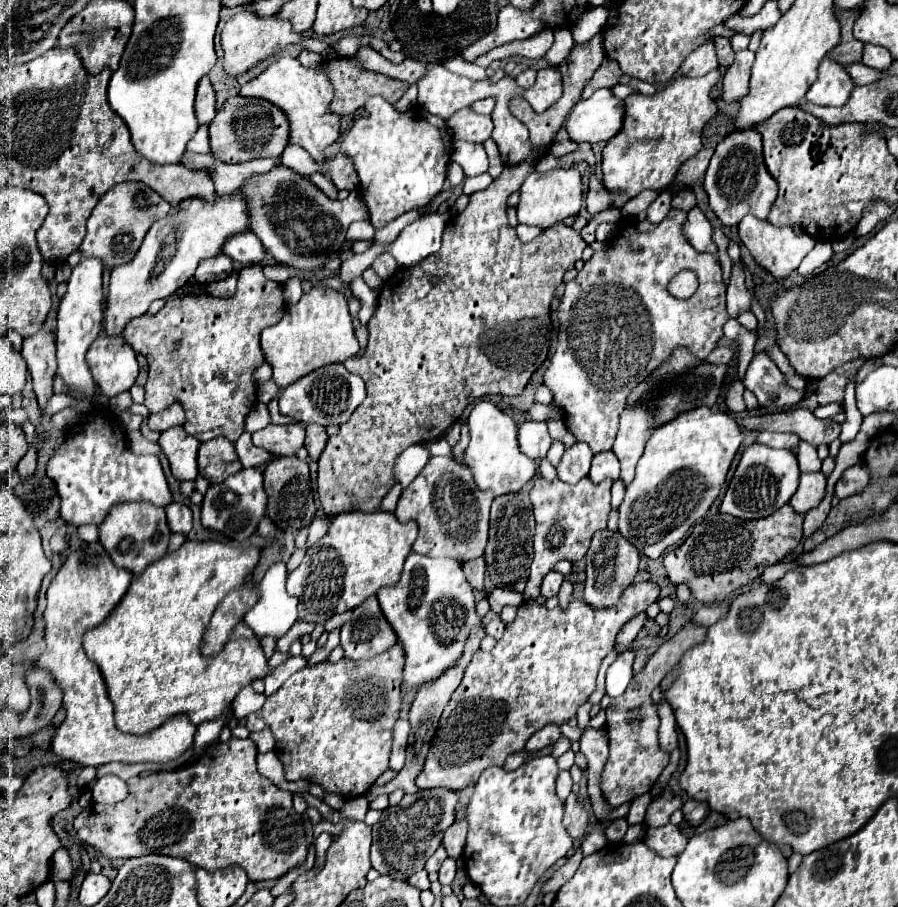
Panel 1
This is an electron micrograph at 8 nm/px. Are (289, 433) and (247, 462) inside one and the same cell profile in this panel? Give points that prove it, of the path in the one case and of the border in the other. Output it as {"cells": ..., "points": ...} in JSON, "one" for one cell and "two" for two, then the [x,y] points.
{"cells":"two","points":[[251,435],[251,439],[254,443],[254,446],[264,448],[264,450],[271,452],[273,454],[273,457]]}

